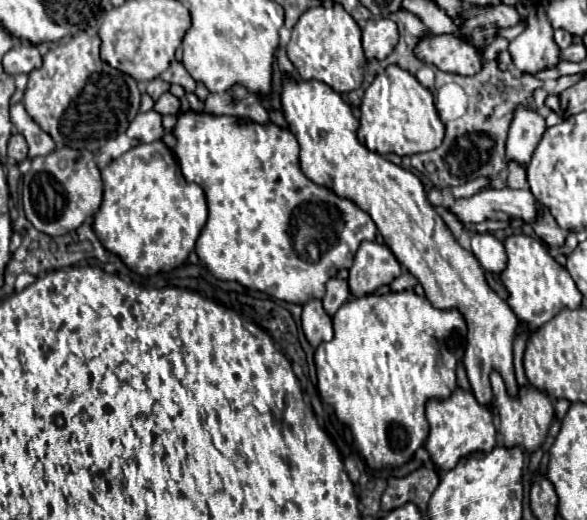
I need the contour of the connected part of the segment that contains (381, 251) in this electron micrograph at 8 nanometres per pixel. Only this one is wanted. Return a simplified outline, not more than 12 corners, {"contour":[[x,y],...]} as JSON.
{"contour":[[362,242],[350,268],[350,292],[366,296],[400,274],[386,244]]}

